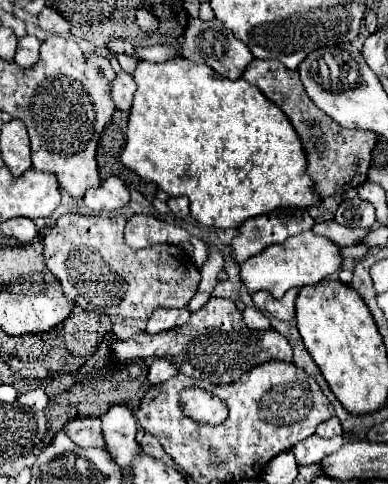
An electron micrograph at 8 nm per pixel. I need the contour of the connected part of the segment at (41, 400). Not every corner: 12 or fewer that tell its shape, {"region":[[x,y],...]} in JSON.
{"region":[[44,388],[20,394],[18,402],[42,410],[50,402]]}

